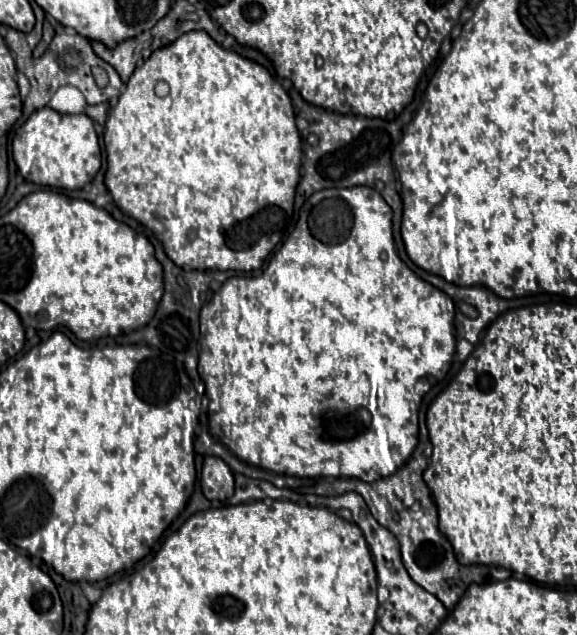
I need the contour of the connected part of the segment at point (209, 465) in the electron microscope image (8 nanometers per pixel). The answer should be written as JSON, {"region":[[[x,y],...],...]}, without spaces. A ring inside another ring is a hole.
{"region":[[[205,458],[201,470],[201,490],[209,500],[225,502],[233,496],[233,472],[221,458]]]}

